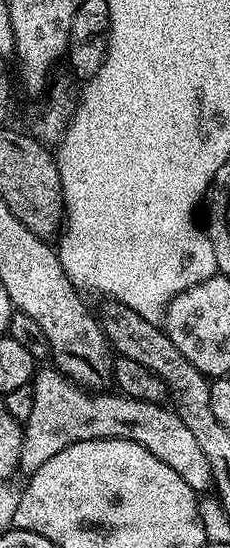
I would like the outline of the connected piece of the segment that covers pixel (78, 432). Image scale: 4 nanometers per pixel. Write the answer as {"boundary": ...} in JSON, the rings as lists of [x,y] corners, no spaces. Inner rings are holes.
{"boundary":[[[35,370],[32,378],[32,417],[28,417],[22,428],[22,456],[18,459],[19,468],[23,472],[26,470],[26,473],[32,473],[40,469],[44,461],[56,457],[56,453],[80,441],[123,439],[144,445],[148,453],[160,457],[164,465],[176,469],[176,473],[184,477],[184,481],[194,492],[206,493],[211,490],[214,478],[208,465],[208,457],[204,457],[204,449],[200,449],[196,437],[192,437],[192,432],[184,426],[184,421],[180,421],[180,417],[169,406],[129,399],[121,393],[110,395],[111,393],[88,391],[58,370],[49,370]]]}

